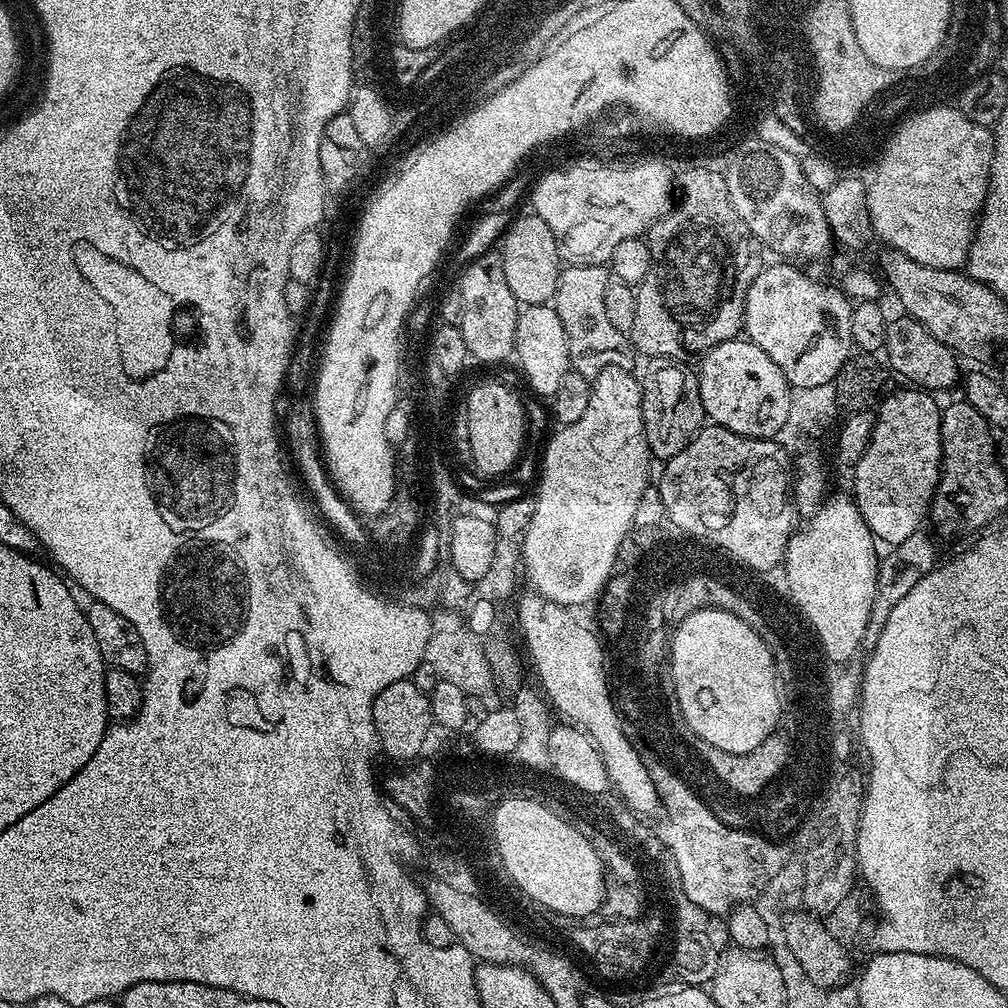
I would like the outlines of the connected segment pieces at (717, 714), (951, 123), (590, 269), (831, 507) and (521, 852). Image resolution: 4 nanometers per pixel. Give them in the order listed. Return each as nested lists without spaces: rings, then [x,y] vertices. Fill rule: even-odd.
[[[720,607],[702,608],[689,614],[682,622],[679,634],[674,634],[674,690],[678,694],[678,706],[682,706],[682,714],[690,726],[690,730],[694,730],[694,734],[698,738],[702,738],[706,742],[710,742],[710,746],[718,746],[718,749],[726,750],[730,754],[747,754],[755,747],[761,746],[762,742],[772,735],[776,724],[774,718],[776,691],[772,681],[772,664],[768,664],[768,654],[764,652],[764,648],[760,646],[756,636],[748,632],[746,624],[742,618],[726,613]]]
[[[959,107],[924,108],[918,111],[913,111],[895,125],[896,133],[892,132],[887,137],[888,145],[876,164],[876,173],[872,181],[867,181],[872,230],[875,239],[881,240],[881,245],[906,254],[906,258],[914,258],[914,262],[922,262],[922,266],[960,270],[967,265],[968,251],[972,249],[978,217],[988,193],[996,138],[992,128],[970,122]]]
[[[568,264],[558,278],[558,290],[550,301],[556,309],[562,330],[566,332],[566,350],[569,365],[583,376],[598,375],[606,366],[628,368],[634,349],[629,337],[618,326],[610,323],[606,315],[606,290],[610,272],[602,264]]]
[[[829,495],[821,508],[813,517],[805,519],[793,531],[784,551],[782,569],[788,579],[788,592],[792,595],[791,603],[802,607],[812,618],[811,631],[820,639],[819,651],[823,655],[846,657],[854,647],[859,647],[861,635],[866,634],[866,622],[870,618],[870,610],[874,606],[874,594],[878,582],[878,541],[866,526],[862,514],[858,510],[855,499],[851,495]]]
[[[525,800],[502,802],[491,809],[490,818],[496,822],[496,837],[500,839],[500,848],[504,848],[501,860],[505,870],[521,891],[552,911],[560,908],[563,912],[588,912],[588,908],[596,908],[596,900],[600,900],[600,864],[592,856],[592,848],[572,828],[566,828],[562,818],[552,815],[548,805]]]

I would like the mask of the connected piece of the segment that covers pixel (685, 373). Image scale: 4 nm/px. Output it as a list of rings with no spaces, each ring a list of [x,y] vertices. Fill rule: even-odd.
[[[652,358],[647,361],[648,369],[642,375],[642,418],[648,449],[656,455],[657,461],[667,462],[674,454],[681,452],[701,428],[705,427],[706,417],[700,393],[700,377],[676,358]]]

